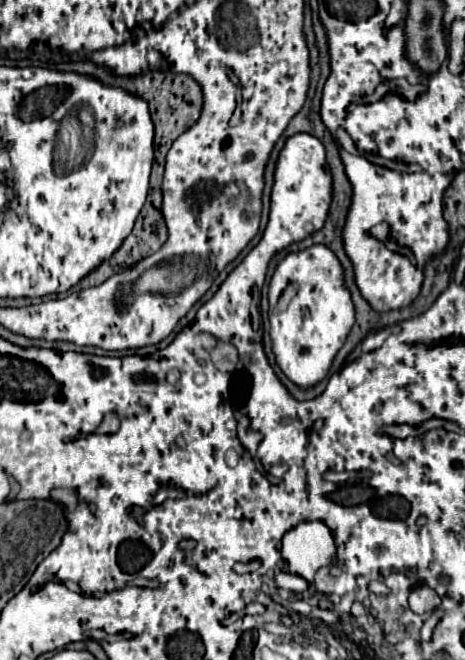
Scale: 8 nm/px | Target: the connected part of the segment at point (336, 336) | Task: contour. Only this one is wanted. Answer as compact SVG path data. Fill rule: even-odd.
M314 244L302 252L288 254L278 264L268 292L272 310L290 282L298 284L298 292L284 312L270 314L270 336L276 362L282 372L294 384L308 388L318 384L328 374L336 352L342 348L350 328L354 326L354 304L348 288L344 286L344 268L328 246Z

